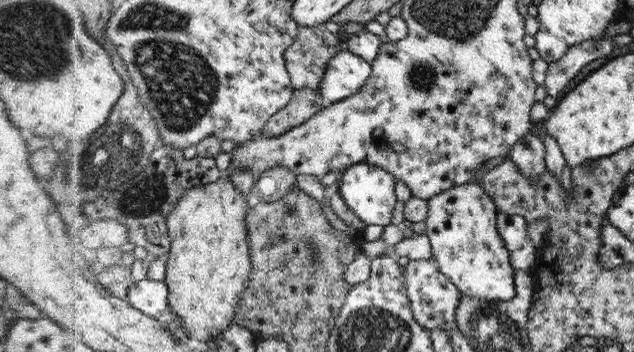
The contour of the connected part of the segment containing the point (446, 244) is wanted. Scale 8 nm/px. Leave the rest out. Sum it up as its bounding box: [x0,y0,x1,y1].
[426,181,517,301]

